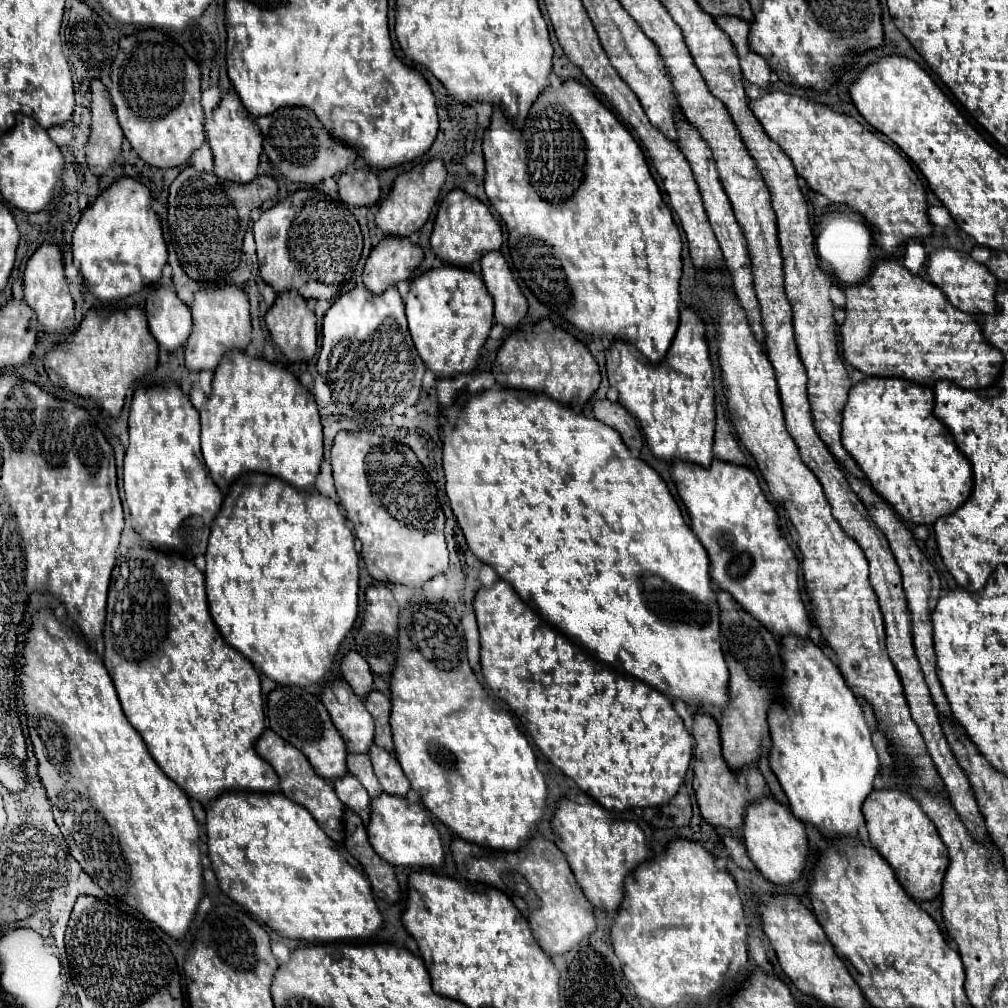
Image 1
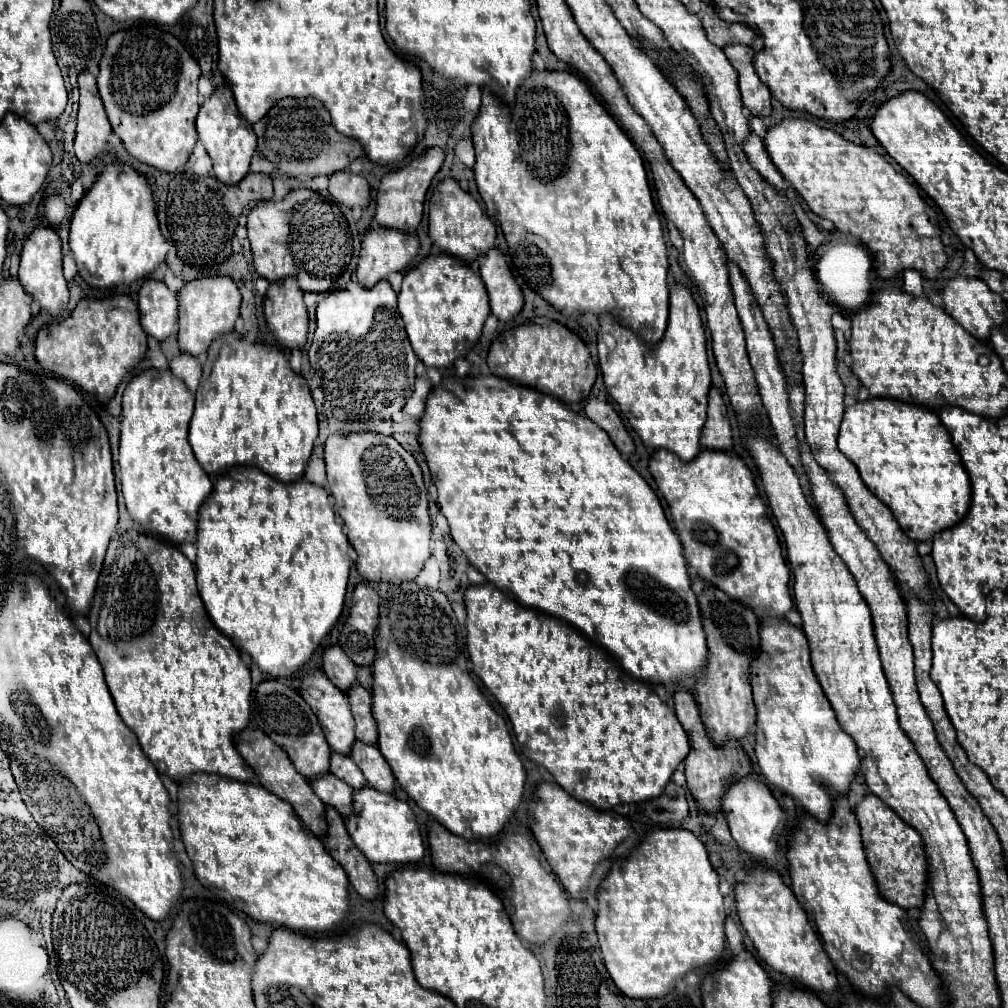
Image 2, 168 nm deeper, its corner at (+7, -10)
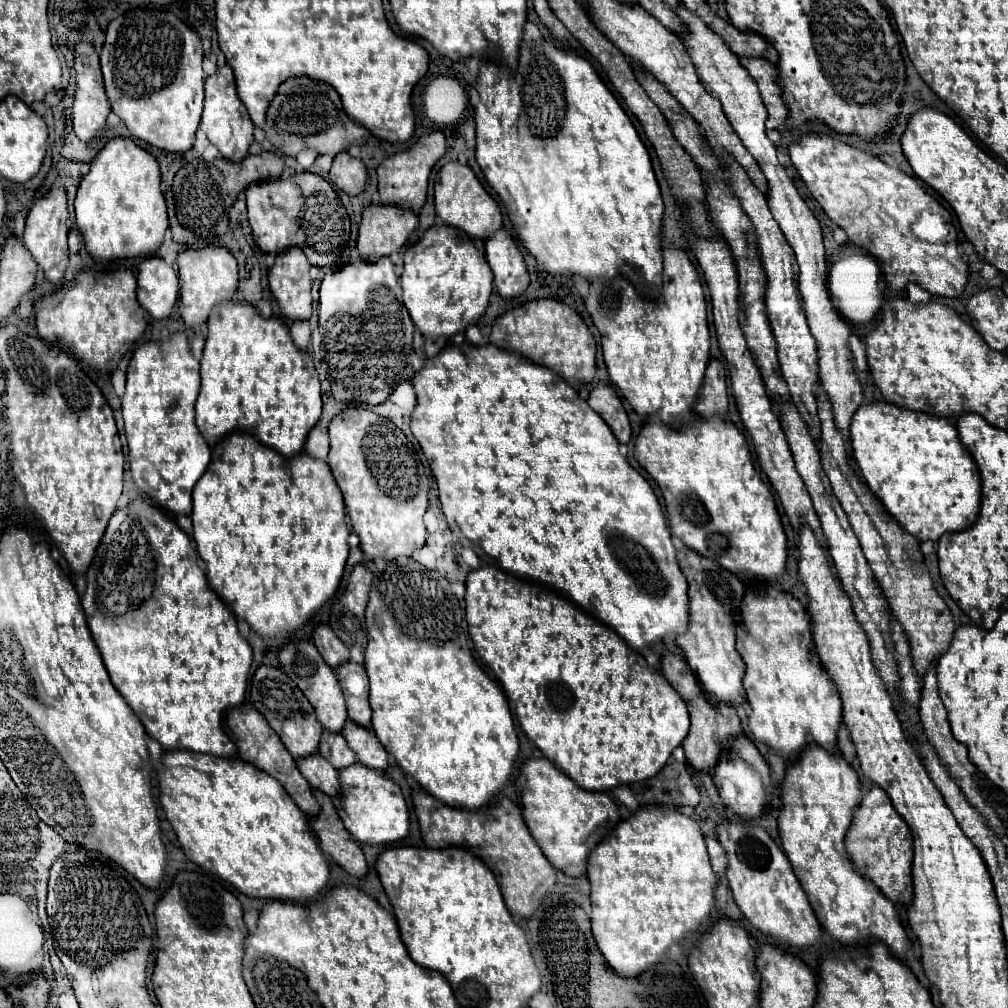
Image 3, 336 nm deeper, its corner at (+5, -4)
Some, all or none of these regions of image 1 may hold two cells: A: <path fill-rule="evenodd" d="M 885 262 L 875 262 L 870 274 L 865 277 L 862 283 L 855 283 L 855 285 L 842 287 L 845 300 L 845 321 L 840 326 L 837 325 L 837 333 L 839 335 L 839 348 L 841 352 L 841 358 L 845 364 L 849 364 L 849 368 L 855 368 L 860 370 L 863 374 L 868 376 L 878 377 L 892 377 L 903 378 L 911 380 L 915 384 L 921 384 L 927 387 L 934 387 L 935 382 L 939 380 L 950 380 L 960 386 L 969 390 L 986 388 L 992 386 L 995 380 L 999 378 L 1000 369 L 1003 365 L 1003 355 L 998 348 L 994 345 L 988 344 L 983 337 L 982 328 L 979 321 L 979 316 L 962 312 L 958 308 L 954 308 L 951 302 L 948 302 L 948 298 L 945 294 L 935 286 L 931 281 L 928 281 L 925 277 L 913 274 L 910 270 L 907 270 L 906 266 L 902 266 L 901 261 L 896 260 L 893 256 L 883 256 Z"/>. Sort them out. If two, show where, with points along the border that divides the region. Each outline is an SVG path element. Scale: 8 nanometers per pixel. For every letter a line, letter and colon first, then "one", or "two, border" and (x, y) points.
A: one

